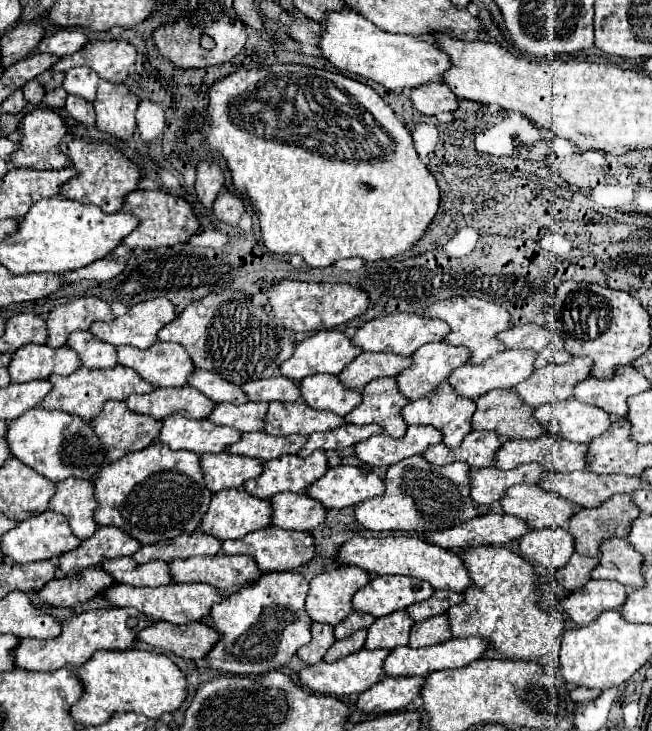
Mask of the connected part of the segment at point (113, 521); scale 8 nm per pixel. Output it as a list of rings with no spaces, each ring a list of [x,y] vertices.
[[[161,442],[141,452],[129,452],[121,460],[103,466],[93,484],[97,500],[97,510],[93,512],[95,524],[115,526],[141,544],[157,544],[197,530],[213,496],[201,478],[199,456],[185,450],[173,452]]]

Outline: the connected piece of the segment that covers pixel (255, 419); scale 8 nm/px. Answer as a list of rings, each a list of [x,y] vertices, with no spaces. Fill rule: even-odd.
[[[245,402],[239,406],[215,404],[207,420],[219,426],[231,426],[241,432],[255,432],[261,430],[261,422],[265,418],[265,406],[267,404],[257,404],[257,402]]]

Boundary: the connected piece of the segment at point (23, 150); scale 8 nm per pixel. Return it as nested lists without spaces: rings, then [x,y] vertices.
[[[37,108],[33,112],[29,112],[21,122],[17,132],[21,134],[19,138],[19,148],[9,156],[9,164],[13,168],[33,168],[33,170],[57,170],[57,168],[65,168],[71,162],[67,158],[63,158],[63,154],[57,150],[61,138],[67,134],[65,122],[61,120],[61,116],[49,108]]]

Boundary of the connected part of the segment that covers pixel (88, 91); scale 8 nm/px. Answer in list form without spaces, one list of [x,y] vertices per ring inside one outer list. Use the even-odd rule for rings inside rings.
[[[79,66],[79,68],[71,68],[65,74],[63,88],[67,90],[67,94],[85,98],[87,102],[93,102],[95,92],[97,92],[97,82],[99,82],[97,72],[89,70],[87,66]]]

